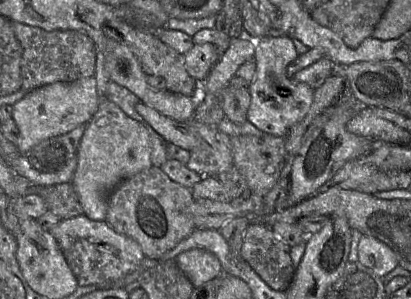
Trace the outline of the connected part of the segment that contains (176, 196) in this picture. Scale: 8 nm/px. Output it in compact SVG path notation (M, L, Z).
M150 167L140 173L123 180L108 196L108 210L105 222L117 233L132 238L141 247L145 257L160 260L161 257L174 248L181 240L195 230L191 214L191 204L194 201L190 189L172 181L158 167Z

